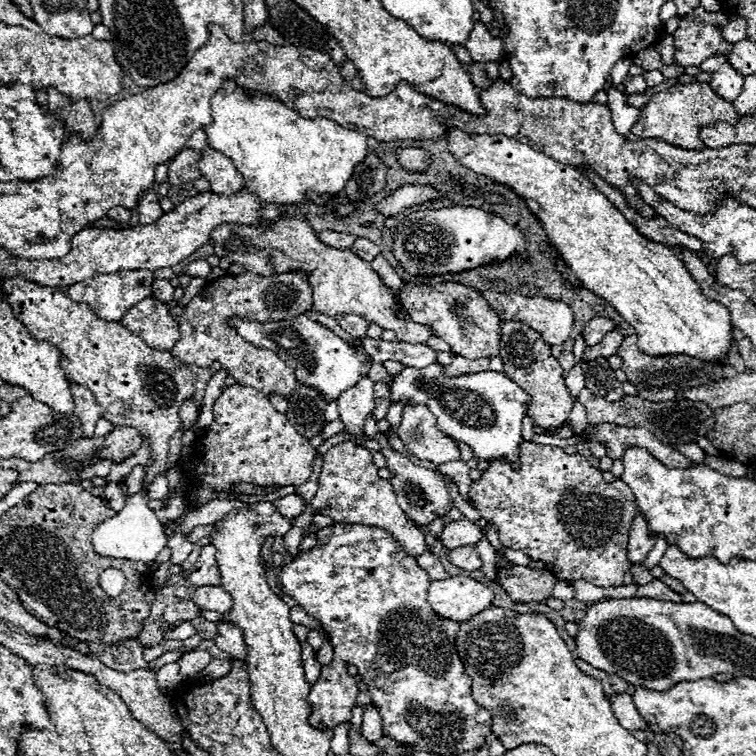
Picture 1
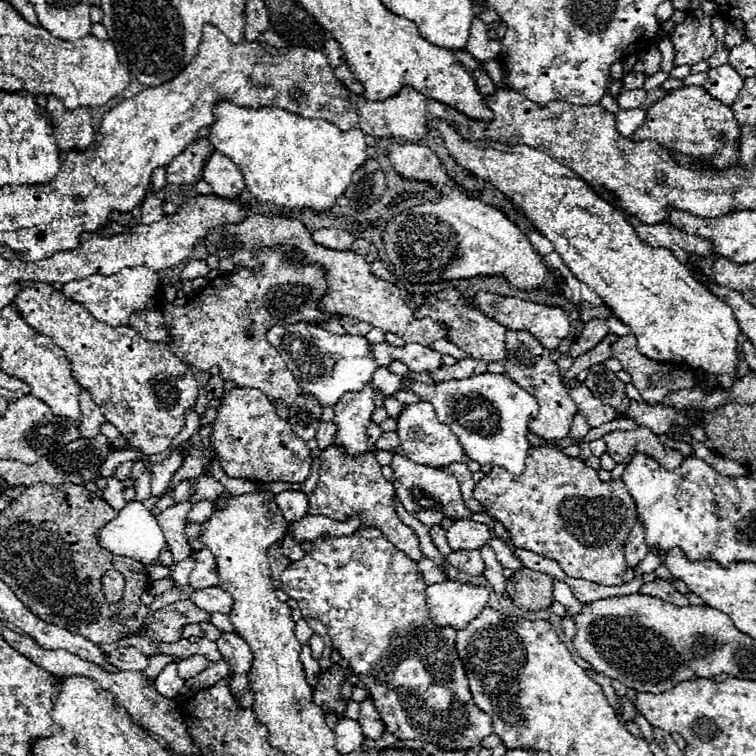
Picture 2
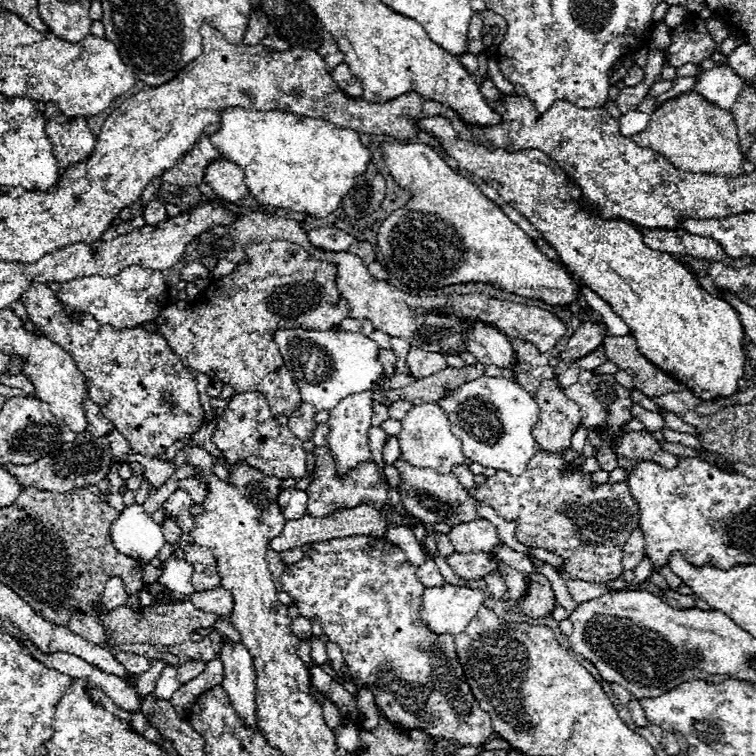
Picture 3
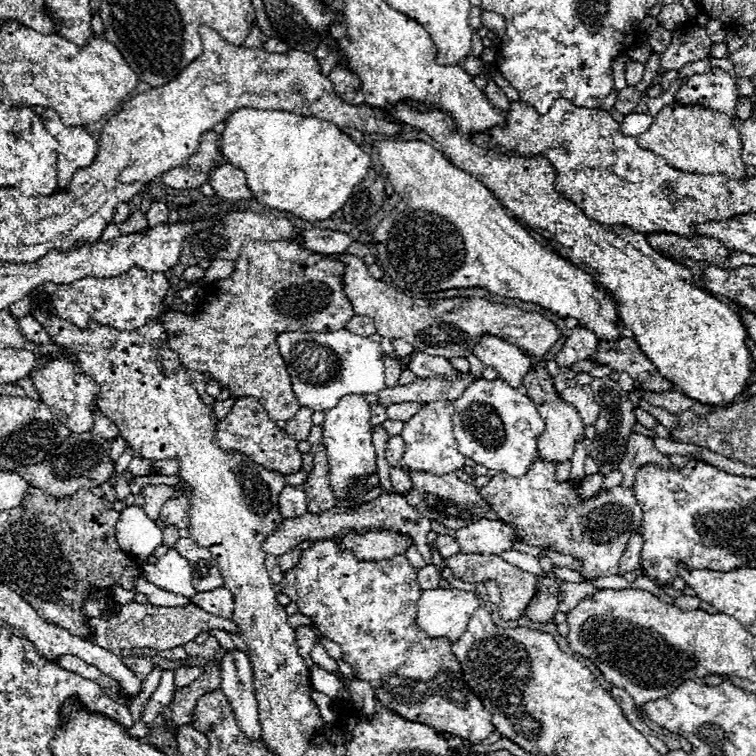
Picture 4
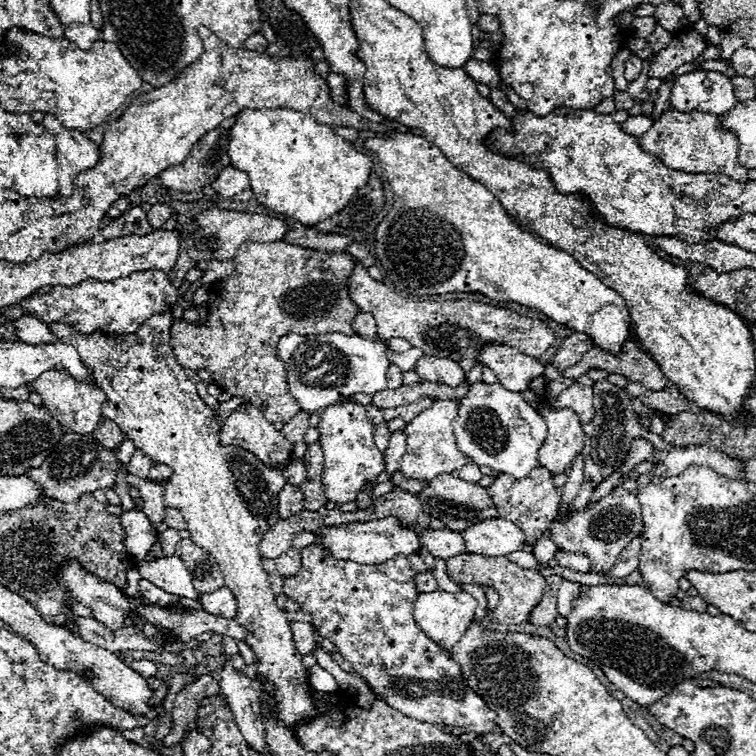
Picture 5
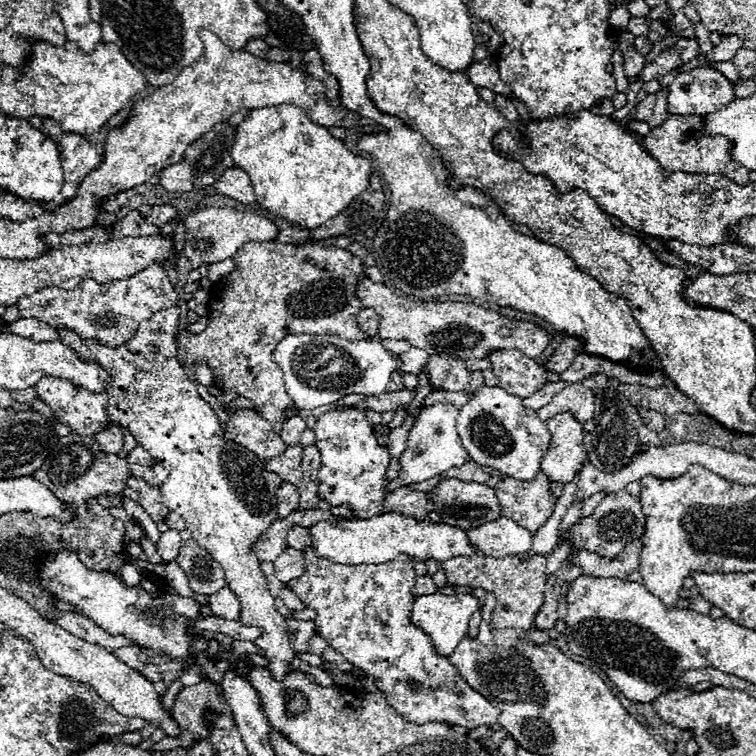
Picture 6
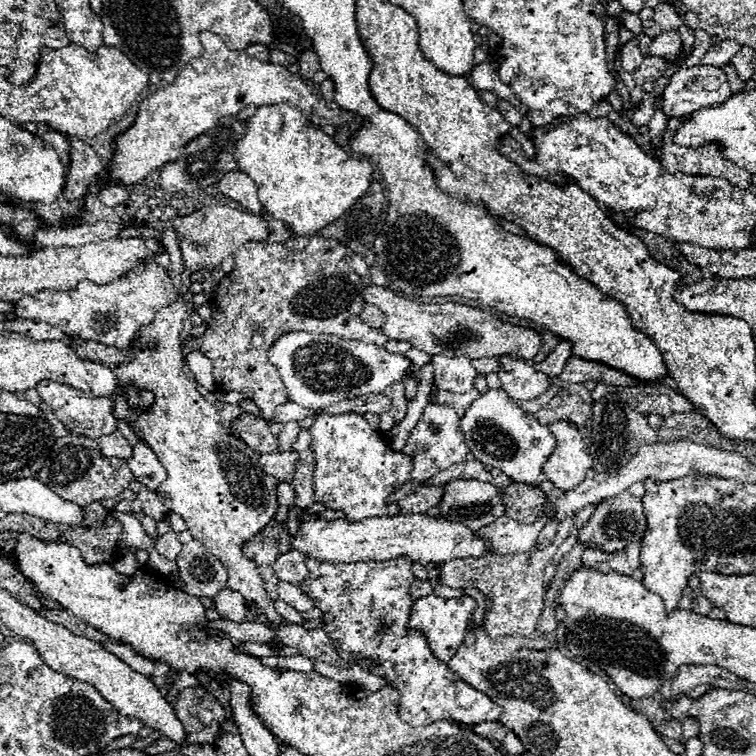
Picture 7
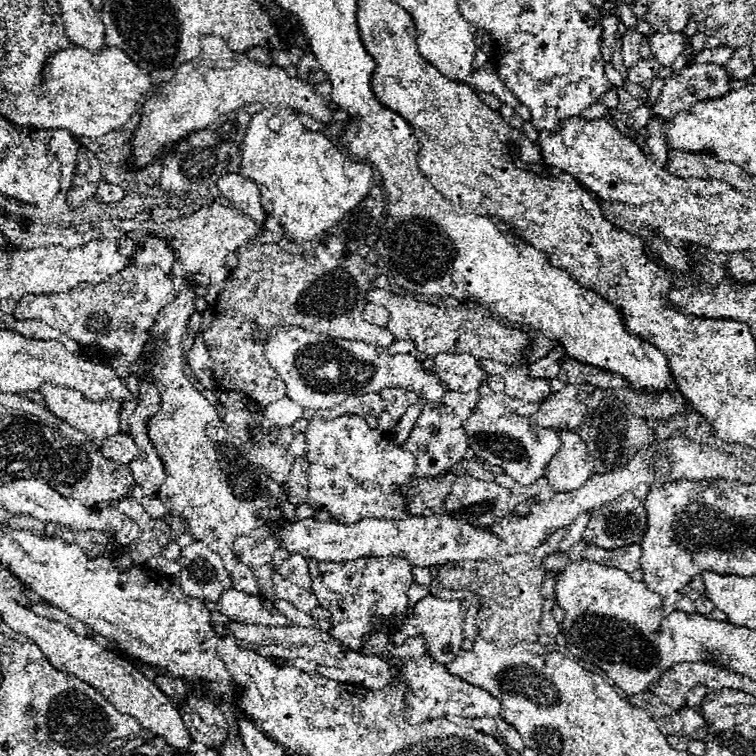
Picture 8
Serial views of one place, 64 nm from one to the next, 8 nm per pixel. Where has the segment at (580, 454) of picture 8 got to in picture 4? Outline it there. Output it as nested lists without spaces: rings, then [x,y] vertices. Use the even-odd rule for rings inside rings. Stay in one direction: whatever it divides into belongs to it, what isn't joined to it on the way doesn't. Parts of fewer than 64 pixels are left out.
[[[532,358],[534,362],[534,370],[530,374],[526,374],[526,378],[522,380],[522,386],[526,388],[526,392],[530,394],[530,398],[534,400],[536,404],[536,410],[538,414],[544,418],[546,422],[546,430],[542,434],[542,438],[538,440],[538,456],[546,462],[566,462],[572,458],[572,452],[574,452],[574,444],[578,440],[584,440],[584,424],[580,420],[580,414],[576,412],[574,406],[570,404],[564,404],[562,398],[556,394],[554,390],[554,384],[552,384],[552,376],[546,372],[546,362],[538,362]]]

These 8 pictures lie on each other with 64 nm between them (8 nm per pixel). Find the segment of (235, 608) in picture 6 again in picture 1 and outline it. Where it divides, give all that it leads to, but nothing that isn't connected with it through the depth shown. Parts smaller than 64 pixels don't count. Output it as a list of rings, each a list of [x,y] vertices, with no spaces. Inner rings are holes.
[[[202,586],[196,588],[190,600],[200,608],[200,610],[214,610],[220,614],[226,614],[232,608],[232,598],[226,594],[220,586]]]

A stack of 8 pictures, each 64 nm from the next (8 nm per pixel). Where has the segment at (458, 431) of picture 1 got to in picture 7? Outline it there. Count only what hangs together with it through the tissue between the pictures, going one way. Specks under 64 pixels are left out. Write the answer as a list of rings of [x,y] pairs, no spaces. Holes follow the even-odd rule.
[[[490,390],[474,400],[460,420],[460,430],[478,462],[500,468],[514,482],[524,484],[536,484],[542,480],[544,462],[556,448],[556,438],[548,426],[542,426],[532,414],[522,412],[502,390]]]

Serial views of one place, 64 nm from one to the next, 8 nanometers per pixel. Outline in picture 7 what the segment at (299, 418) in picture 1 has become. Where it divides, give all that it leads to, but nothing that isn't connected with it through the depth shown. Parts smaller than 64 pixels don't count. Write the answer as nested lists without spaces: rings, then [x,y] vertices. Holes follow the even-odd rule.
[[[288,422],[282,426],[280,434],[278,434],[278,450],[280,452],[288,452],[296,440],[296,436],[300,434],[300,426],[296,422]]]

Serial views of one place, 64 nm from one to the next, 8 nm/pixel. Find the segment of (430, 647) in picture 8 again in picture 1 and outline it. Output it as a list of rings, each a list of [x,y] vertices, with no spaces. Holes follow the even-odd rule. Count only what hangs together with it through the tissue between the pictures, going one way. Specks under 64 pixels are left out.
[[[468,576],[438,580],[432,582],[428,588],[428,602],[432,610],[440,618],[454,620],[458,624],[486,610],[492,604],[492,600],[492,590]]]

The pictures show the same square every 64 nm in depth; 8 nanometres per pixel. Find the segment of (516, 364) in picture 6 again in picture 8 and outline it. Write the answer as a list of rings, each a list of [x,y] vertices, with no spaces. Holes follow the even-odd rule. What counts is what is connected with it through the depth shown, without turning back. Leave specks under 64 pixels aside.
[[[524,366],[510,368],[504,374],[504,394],[520,402],[542,402],[552,394],[548,380],[530,378]]]

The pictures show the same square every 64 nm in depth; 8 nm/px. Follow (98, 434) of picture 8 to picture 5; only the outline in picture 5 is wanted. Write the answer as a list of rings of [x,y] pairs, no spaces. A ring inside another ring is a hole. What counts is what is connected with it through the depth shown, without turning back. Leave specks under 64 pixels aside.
[[[48,370],[46,374],[38,376],[38,382],[34,382],[34,390],[44,400],[50,414],[70,432],[74,434],[92,434],[100,420],[102,420],[102,404],[106,402],[106,396],[100,388],[88,386],[84,382],[78,382],[64,374],[64,370]]]

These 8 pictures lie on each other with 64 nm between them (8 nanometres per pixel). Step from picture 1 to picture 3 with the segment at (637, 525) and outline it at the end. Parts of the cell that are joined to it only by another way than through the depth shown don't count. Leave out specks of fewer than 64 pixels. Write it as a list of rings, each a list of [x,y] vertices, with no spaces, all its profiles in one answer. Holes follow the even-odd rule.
[[[634,530],[634,534],[630,534],[628,538],[628,552],[624,552],[622,558],[622,568],[624,570],[634,570],[640,562],[644,560],[644,534],[642,530]]]

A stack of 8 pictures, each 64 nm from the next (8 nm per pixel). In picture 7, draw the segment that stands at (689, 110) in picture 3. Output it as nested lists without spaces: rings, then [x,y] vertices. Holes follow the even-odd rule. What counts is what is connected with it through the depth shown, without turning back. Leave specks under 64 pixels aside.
[[[682,118],[668,120],[668,130],[664,134],[664,146],[656,154],[666,172],[670,174],[682,172],[688,176],[720,176],[740,188],[748,188],[752,184],[750,174],[738,164],[724,160],[716,144],[704,144],[700,148],[676,146],[672,138],[674,138],[674,130],[678,128],[678,122],[682,122]]]

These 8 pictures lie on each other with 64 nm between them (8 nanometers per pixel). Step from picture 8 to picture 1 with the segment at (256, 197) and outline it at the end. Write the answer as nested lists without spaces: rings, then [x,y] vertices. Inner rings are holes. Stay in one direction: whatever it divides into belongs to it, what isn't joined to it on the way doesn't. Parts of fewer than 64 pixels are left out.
[[[206,148],[202,154],[200,172],[210,182],[210,190],[214,194],[230,196],[244,188],[244,178],[240,176],[240,172],[232,164],[232,160],[212,148]]]

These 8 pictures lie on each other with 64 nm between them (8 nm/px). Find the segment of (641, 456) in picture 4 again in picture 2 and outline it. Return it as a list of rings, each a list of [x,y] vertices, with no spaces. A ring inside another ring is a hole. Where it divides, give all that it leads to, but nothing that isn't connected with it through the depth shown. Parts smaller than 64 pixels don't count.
[[[636,428],[636,430],[626,430],[626,432],[608,432],[602,436],[606,442],[610,456],[616,462],[628,462],[634,454],[648,454],[654,458],[660,466],[666,468],[678,468],[682,464],[682,454],[676,450],[664,446],[658,442],[656,434],[648,428]]]

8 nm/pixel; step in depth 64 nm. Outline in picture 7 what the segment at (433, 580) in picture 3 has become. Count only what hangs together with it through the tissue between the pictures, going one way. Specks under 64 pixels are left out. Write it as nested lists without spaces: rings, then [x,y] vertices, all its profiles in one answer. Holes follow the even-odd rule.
[[[416,580],[414,584],[412,584],[412,590],[410,590],[410,596],[412,596],[412,600],[418,600],[420,596],[426,596],[426,594],[432,594],[434,590],[432,590],[432,586],[430,586],[430,582],[428,580]]]

